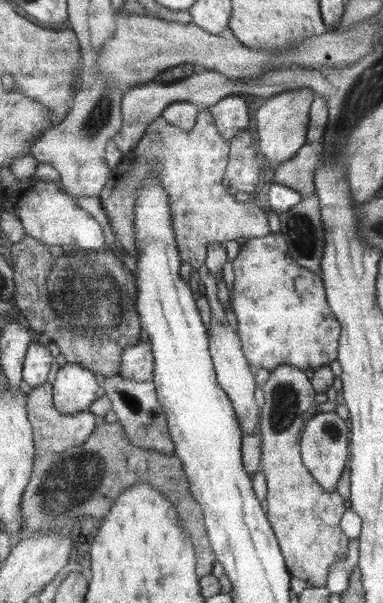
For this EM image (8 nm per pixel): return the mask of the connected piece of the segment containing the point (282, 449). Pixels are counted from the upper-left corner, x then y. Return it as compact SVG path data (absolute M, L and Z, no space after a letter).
M282 365L274 371L270 371L269 379L263 384L265 404L260 409L262 420L260 421L259 435L262 438L262 472L267 480L268 519L273 525L278 536L278 542L283 554L286 556L287 566L291 574L300 580L305 580L309 587L323 587L331 563L344 559L347 552L348 538L342 532L340 523L344 514L344 499L335 490L327 492L310 475L303 464L302 457L302 430L303 412L307 406L312 406L313 388L309 386L307 376L303 369L293 365Z

